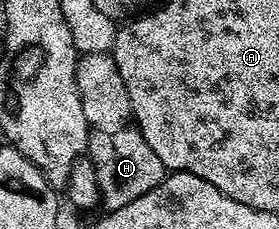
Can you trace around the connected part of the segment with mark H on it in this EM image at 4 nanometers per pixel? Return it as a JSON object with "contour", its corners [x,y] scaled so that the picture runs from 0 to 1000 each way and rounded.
{"contour":[[[452,555],[409,581],[337,576],[319,603],[315,699],[333,707],[333,742],[362,821],[362,873],[380,917],[437,913],[455,886],[527,852],[588,790],[599,769],[591,716],[527,642],[527,607],[487,559]]]}

